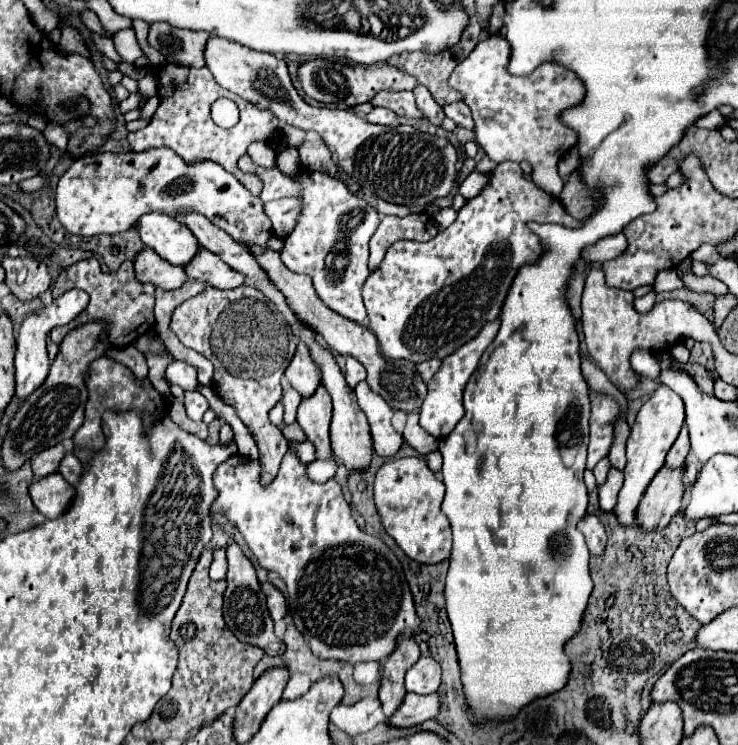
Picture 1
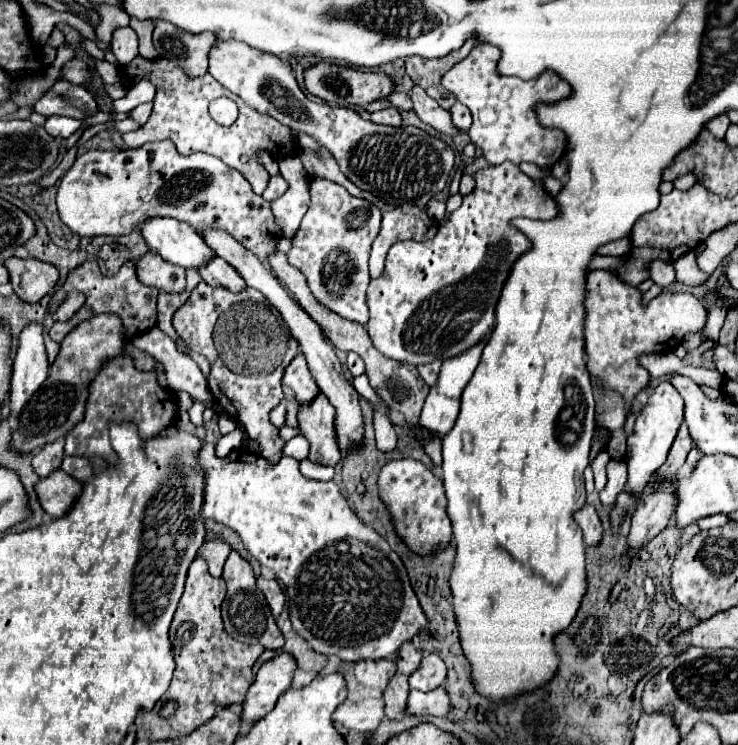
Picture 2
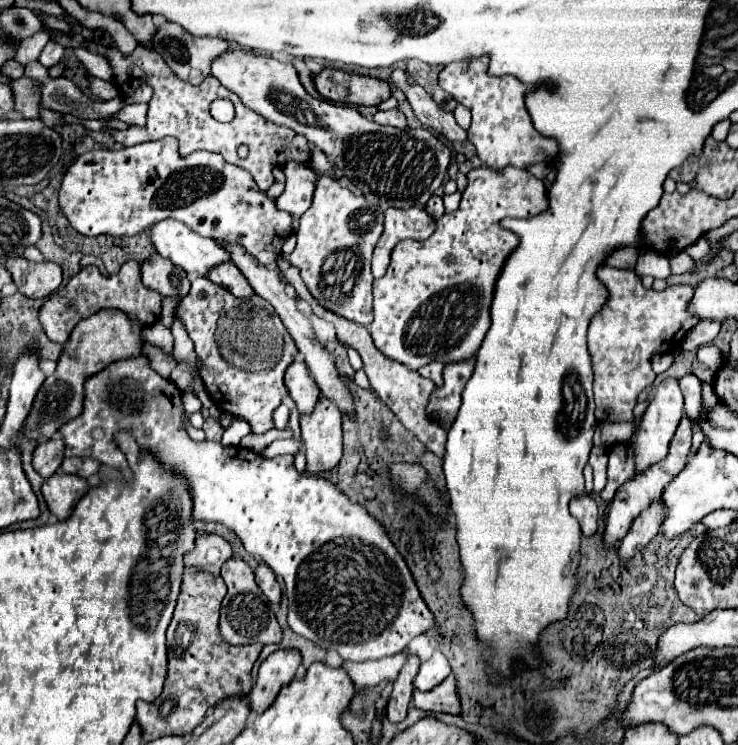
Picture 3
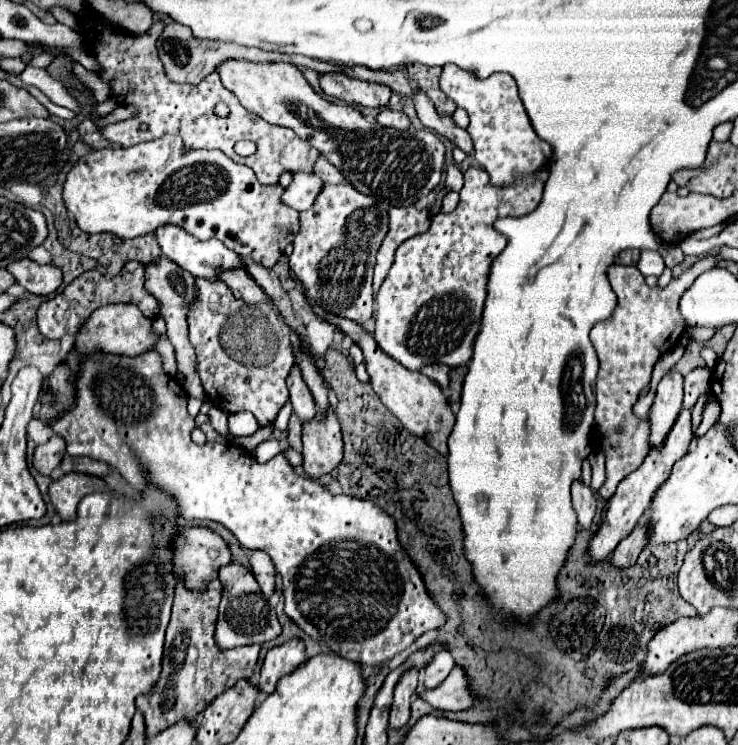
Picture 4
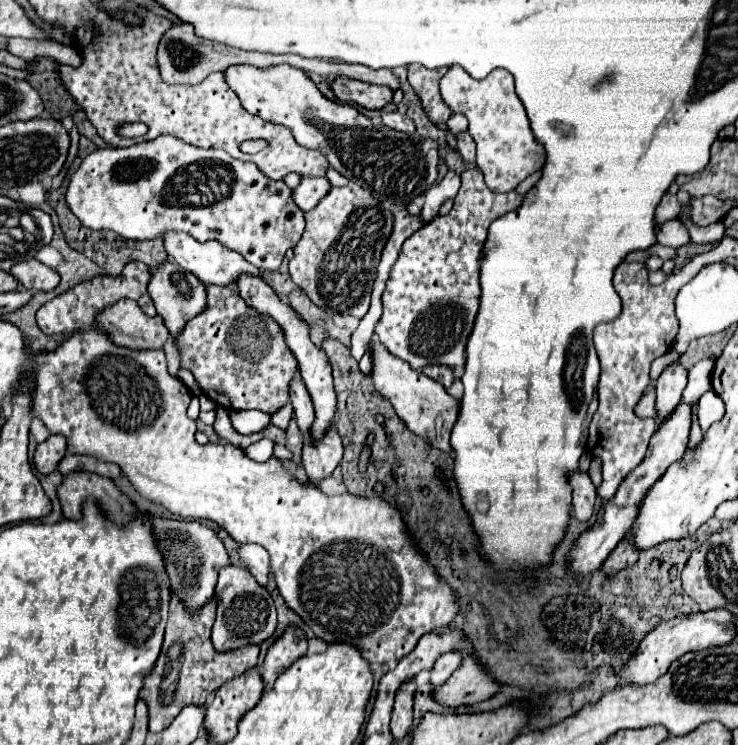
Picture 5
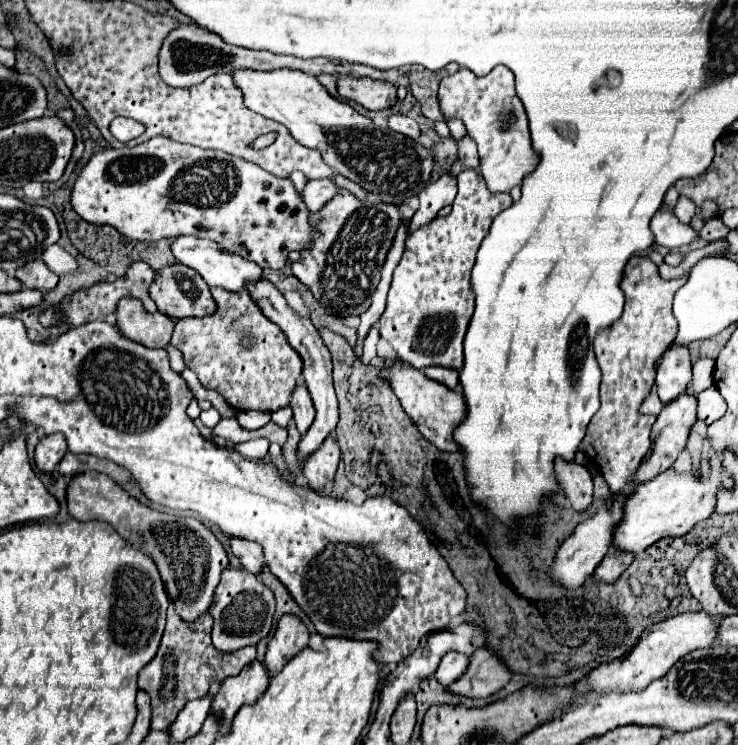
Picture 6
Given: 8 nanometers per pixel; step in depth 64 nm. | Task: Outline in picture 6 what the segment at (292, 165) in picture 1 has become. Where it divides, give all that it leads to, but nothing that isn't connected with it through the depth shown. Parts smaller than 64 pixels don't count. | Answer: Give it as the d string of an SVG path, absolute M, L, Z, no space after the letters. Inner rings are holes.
M308 180L304 190L300 192L300 198L304 200L306 208L310 212L316 212L316 208L322 208L326 200L330 200L338 192L338 186L332 180Z

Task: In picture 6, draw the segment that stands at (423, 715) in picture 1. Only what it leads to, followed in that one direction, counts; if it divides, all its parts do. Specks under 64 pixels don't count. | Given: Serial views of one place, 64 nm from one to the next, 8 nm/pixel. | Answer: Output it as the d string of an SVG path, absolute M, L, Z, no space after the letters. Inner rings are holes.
M480 648L470 656L470 664L466 672L448 684L444 690L454 696L466 698L488 698L496 694L500 688L508 684L512 674L488 652L488 648Z

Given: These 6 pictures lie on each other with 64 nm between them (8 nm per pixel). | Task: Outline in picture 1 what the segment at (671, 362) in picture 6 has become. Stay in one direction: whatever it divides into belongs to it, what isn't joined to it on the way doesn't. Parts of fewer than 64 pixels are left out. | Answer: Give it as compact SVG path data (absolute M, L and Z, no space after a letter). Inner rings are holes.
M662 384L650 396L650 400L640 408L636 422L632 426L632 432L628 436L628 442L626 442L628 464L624 468L624 486L618 494L618 504L614 506L614 514L622 526L630 526L636 522L636 508L638 508L648 484L652 482L656 472L664 466L664 458L666 458L670 446L674 444L682 424L684 424L684 402L680 400L680 396L676 396L676 392L672 392L670 388L664 388L664 384Z

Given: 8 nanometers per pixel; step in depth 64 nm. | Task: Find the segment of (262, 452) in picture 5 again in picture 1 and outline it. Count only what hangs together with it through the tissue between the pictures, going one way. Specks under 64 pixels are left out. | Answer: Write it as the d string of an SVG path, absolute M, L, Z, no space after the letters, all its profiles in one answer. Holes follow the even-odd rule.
M290 442L290 448L296 448L296 454L300 456L300 460L304 462L304 464L310 464L312 460L316 460L316 450L314 450L314 444L312 442L302 442L302 444L298 444L298 442Z

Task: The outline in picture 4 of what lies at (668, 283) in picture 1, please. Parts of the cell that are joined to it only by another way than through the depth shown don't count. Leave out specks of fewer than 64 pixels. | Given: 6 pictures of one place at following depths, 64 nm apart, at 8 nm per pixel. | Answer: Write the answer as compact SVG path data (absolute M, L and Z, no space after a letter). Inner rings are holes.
M642 250L640 252L640 262L636 264L636 268L644 276L660 276L666 266L664 266L664 260L658 254L658 250Z

